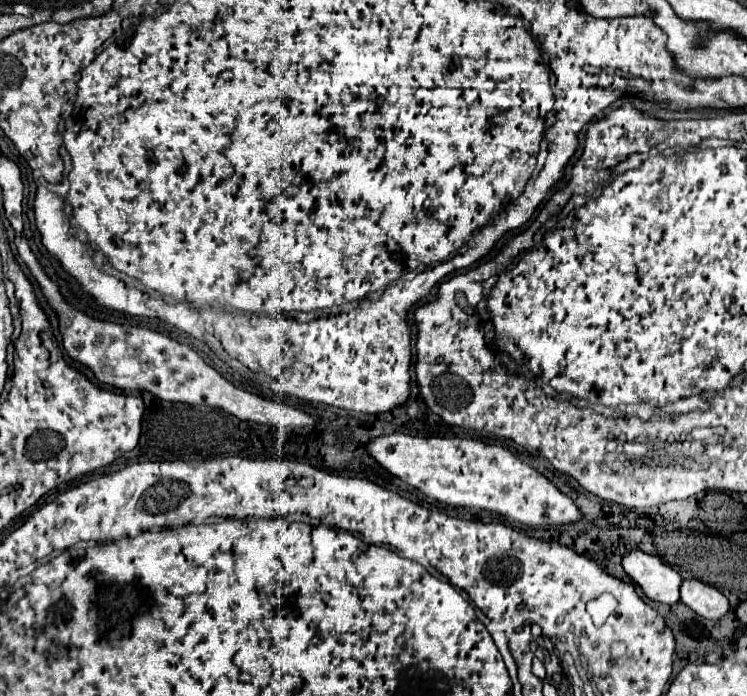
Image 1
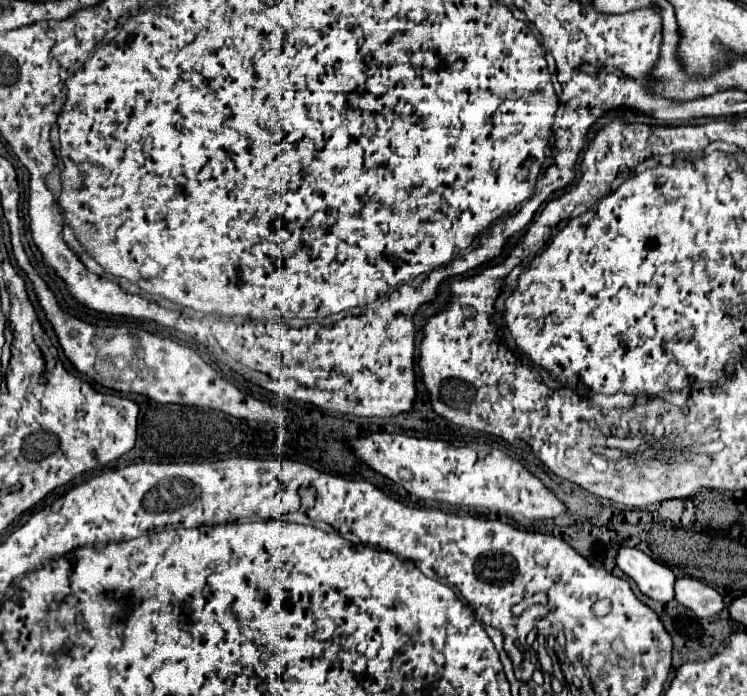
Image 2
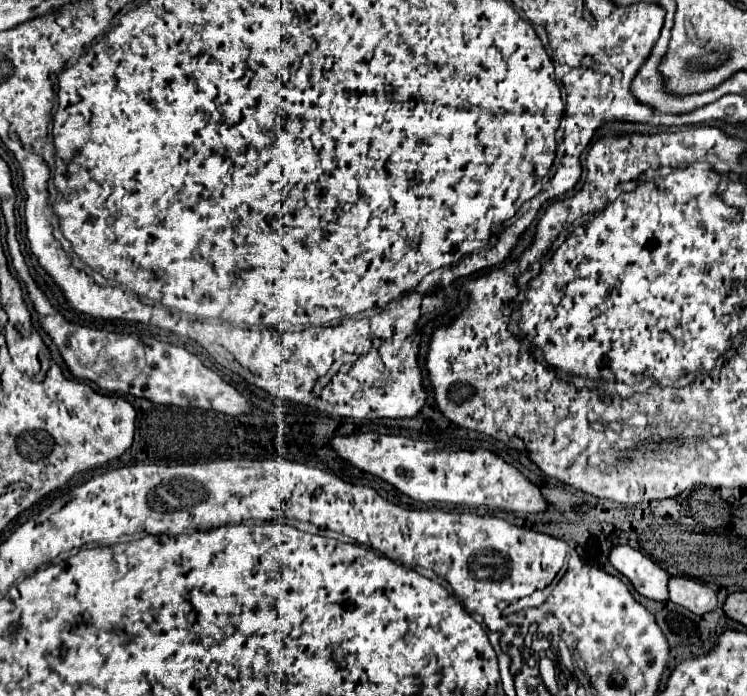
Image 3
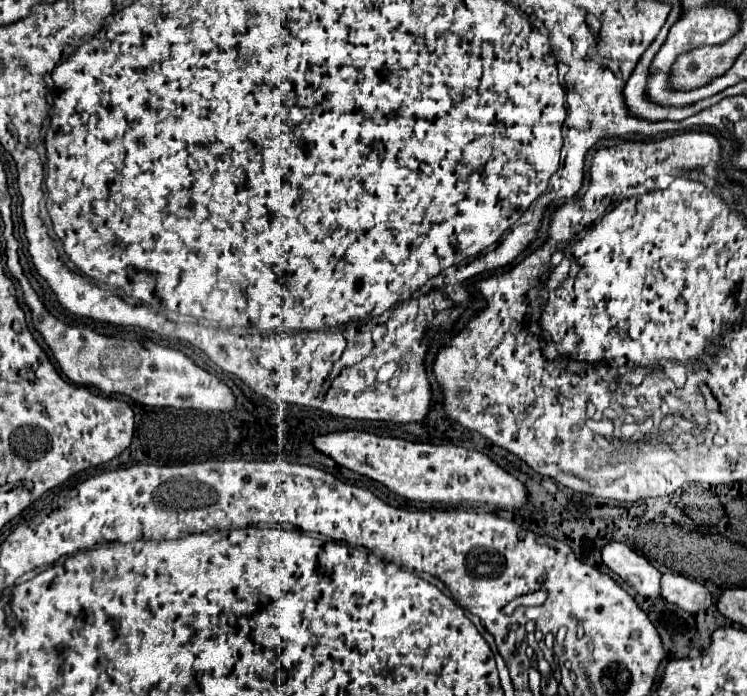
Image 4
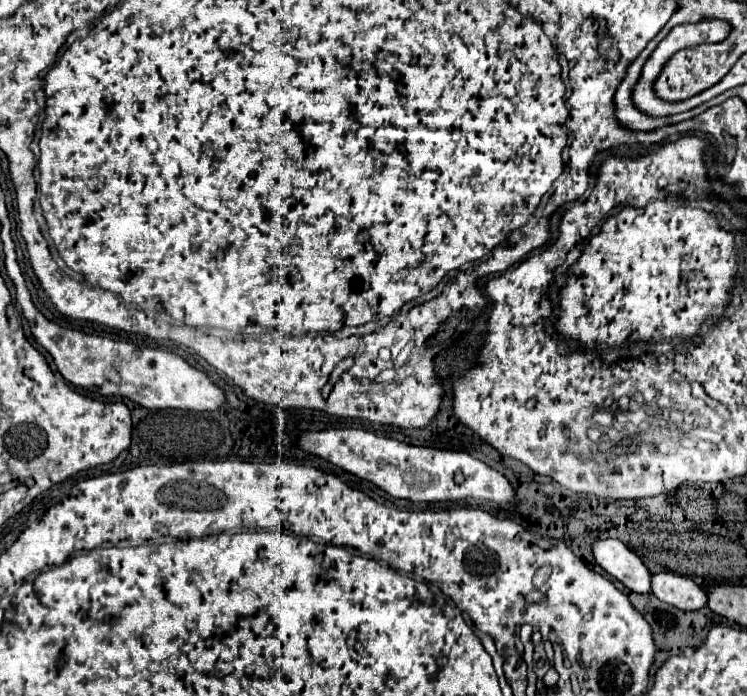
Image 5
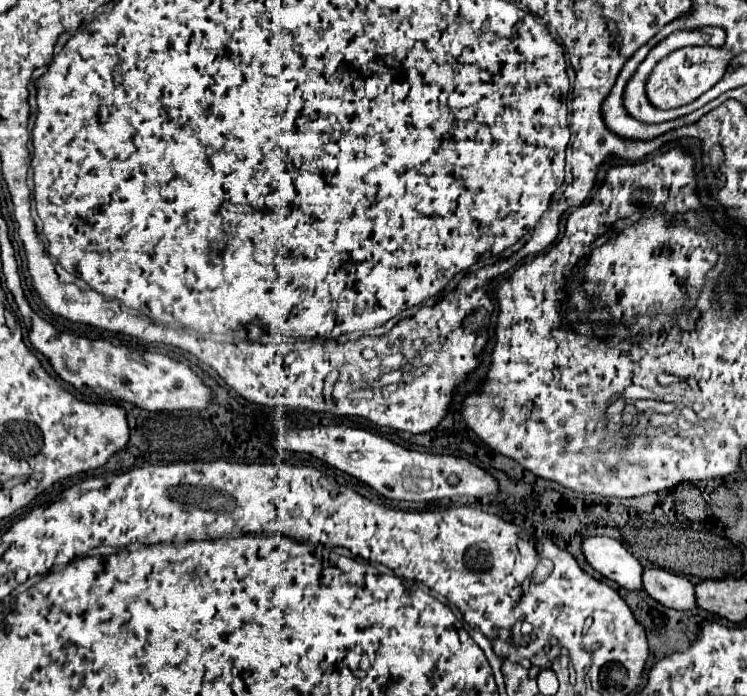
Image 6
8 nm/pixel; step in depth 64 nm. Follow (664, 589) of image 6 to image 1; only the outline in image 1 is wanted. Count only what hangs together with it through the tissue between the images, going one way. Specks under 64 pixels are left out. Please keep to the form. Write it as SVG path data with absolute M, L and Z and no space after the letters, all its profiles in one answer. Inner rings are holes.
M696 578L682 580L680 602L686 604L690 610L694 610L698 616L708 620L720 620L730 610L728 598L720 590Z

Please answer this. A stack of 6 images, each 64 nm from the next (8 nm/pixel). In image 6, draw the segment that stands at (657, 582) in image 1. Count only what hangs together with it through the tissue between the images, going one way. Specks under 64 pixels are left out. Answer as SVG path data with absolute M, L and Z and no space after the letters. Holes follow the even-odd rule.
M590 536L582 540L582 554L606 580L612 580L626 590L642 590L642 566L618 540Z

